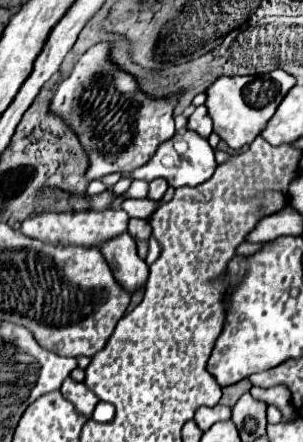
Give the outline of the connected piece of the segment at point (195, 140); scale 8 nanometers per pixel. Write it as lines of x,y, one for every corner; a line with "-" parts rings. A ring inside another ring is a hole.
186,130
182,134
176,134
172,140
168,140
168,144
162,144
156,150
154,158
146,166
128,172
128,178
132,178
132,180
140,178
140,180
146,180
146,182
152,182
154,178
166,178
172,188
180,188
180,186
198,186
198,184
206,182
214,174
214,170
216,170
216,160
214,160
214,150
210,148
208,140
202,138
196,132
188,132
-
176,140
184,140
186,142
188,148
186,148
184,154
176,152
176,148
174,148

